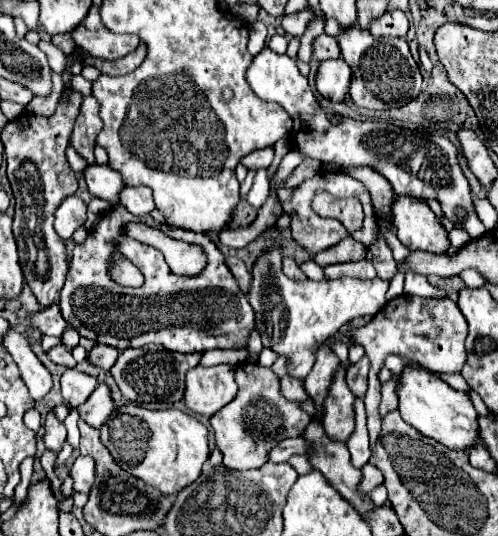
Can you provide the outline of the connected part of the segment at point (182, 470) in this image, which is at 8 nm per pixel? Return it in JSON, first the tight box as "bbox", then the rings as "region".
{"bbox":[100,408,210,494],"region":[[[174,408],[114,410],[100,432],[102,444],[110,450],[120,468],[164,494],[178,494],[184,486],[192,484],[200,476],[202,464],[210,454],[206,426],[200,424],[194,416]]]}

